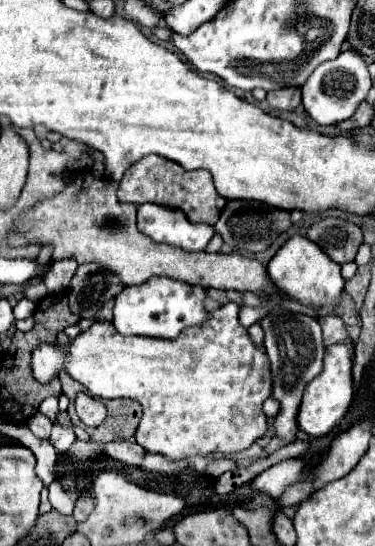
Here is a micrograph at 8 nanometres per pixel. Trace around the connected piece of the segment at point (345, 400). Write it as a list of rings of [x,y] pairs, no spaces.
[[[335,344],[325,350],[323,370],[317,378],[313,378],[301,398],[301,406],[297,412],[297,426],[309,436],[323,436],[331,432],[341,418],[347,414],[353,400],[353,346],[351,344]]]

